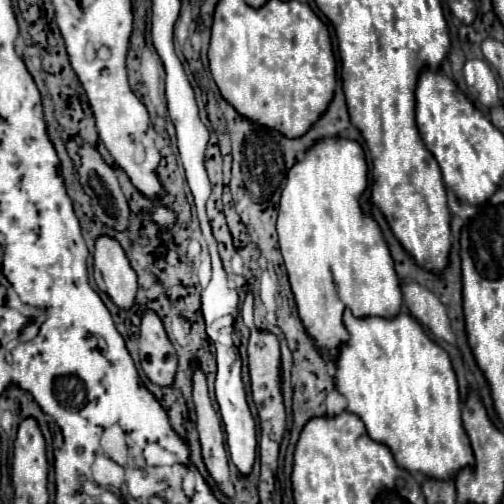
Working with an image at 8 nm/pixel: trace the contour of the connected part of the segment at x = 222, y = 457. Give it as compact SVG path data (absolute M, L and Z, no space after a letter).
M198 363L192 365L192 399L198 415L198 433L200 433L200 443L202 443L202 455L204 463L210 471L210 475L216 479L220 485L222 493L232 497L234 487L230 483L230 473L228 473L228 457L224 449L224 433L220 419L212 407L208 387L206 387L206 375L200 369Z

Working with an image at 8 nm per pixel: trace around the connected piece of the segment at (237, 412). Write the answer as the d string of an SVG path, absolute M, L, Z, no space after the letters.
M216 343L216 363L218 363L218 373L216 373L214 389L216 389L216 401L220 407L224 431L226 431L230 459L242 473L250 473L256 459L256 423L252 419L248 401L246 401L246 391L242 383L242 359L238 355L238 349L234 345Z

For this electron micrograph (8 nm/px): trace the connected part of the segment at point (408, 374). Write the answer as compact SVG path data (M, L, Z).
M346 309L344 325L350 333L350 341L342 345L340 357L336 361L336 389L348 399L348 411L362 419L368 435L374 441L388 445L402 469L418 471L430 479L448 481L454 479L456 471L464 467L474 469L474 453L462 427L460 393L448 353L440 345L436 345L424 333L420 323L406 311L400 311L394 319L356 319L350 309Z

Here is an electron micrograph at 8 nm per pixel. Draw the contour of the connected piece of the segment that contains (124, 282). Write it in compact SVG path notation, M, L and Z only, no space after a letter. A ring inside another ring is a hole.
M100 235L96 239L94 281L118 307L130 309L134 305L136 271L132 269L124 249L114 237Z

